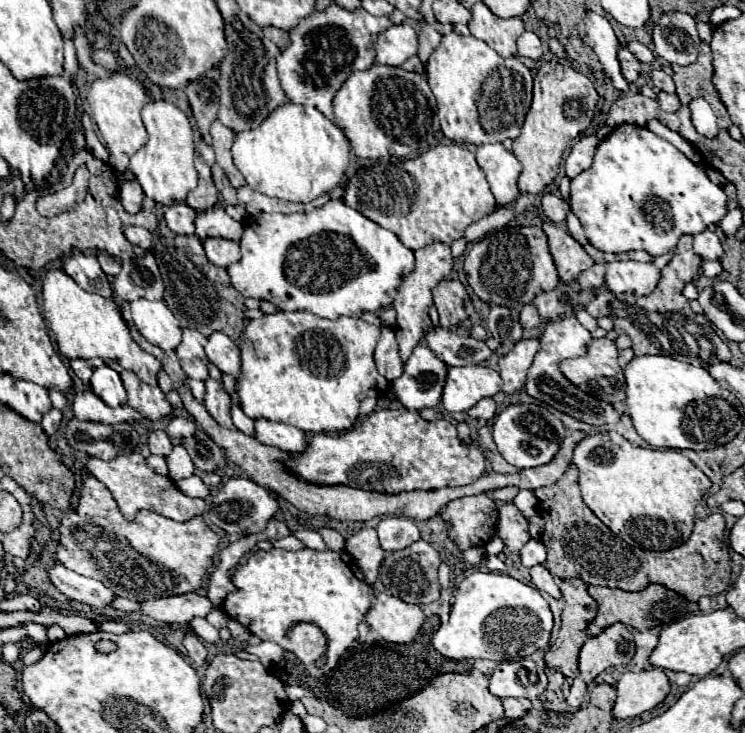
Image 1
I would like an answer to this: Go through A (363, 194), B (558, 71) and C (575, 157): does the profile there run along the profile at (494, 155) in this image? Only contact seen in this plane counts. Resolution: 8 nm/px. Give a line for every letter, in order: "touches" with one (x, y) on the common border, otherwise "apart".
A: touches (485, 176)
B: touches (520, 170)
C: apart

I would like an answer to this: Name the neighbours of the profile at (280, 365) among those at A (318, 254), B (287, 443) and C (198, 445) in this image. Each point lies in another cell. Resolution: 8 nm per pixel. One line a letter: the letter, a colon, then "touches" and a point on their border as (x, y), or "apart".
A: touches (318, 316)
B: touches (283, 422)
C: apart

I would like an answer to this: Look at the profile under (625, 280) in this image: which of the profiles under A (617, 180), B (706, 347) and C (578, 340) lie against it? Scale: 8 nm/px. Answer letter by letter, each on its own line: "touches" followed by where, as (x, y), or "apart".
A: touches (663, 254)
B: touches (651, 291)
C: apart

